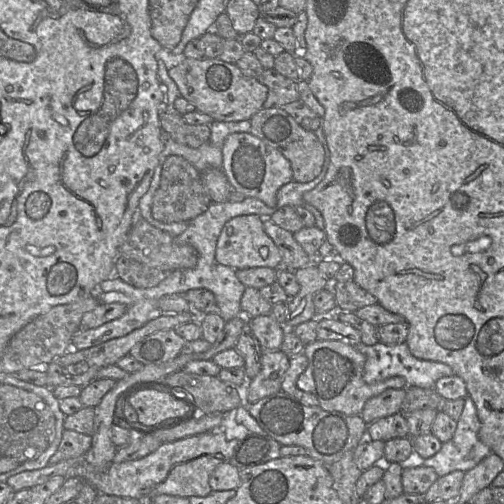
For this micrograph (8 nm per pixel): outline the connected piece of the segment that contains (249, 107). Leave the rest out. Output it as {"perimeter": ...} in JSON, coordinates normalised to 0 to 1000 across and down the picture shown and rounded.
{"perimeter":[[[369,115],[333,143],[357,188],[383,206],[391,220],[415,228],[427,240],[494,240],[522,214],[532,187],[532,175],[508,155],[484,147],[468,127],[433,115]]]}

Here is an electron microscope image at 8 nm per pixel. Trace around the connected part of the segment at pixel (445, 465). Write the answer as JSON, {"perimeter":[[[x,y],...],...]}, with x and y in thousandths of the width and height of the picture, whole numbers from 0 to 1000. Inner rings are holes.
{"perimeter":[[[927,786],[899,869],[881,877],[863,903],[829,911],[829,917],[859,929],[869,946],[907,933],[925,937],[937,931],[974,899],[948,867],[952,847],[942,800]]]}

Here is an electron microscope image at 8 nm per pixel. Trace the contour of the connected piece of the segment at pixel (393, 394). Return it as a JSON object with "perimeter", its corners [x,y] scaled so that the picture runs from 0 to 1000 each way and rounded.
{"perimeter":[[[774,770],[732,792],[716,817],[716,829],[732,843],[738,837],[796,817],[806,770]]]}

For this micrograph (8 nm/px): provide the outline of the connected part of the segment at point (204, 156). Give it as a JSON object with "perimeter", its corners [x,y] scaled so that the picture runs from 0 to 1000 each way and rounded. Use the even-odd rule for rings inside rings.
{"perimeter":[[[321,256],[319,280],[325,294],[315,308],[313,327],[321,327],[333,310],[351,308],[379,323],[397,343],[419,333],[440,335],[440,300],[417,280],[393,294],[379,294],[353,286]]]}

